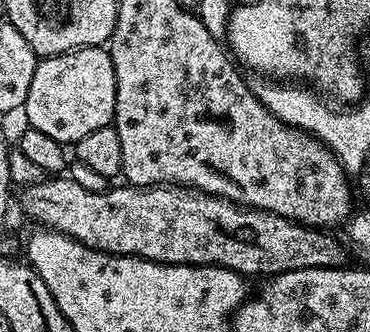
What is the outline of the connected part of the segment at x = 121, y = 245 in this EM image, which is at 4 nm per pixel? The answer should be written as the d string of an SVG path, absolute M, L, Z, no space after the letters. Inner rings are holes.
M45 178L37 184L27 185L23 189L24 197L20 204L24 207L24 212L28 216L33 216L43 227L51 228L54 232L61 232L86 246L90 246L99 252L109 252L115 256L137 256L153 260L159 264L217 264L220 268L229 268L240 273L245 278L260 276L259 278L271 278L289 272L290 270L306 270L307 268L343 268L344 248L335 240L335 235L318 228L309 228L307 224L297 224L295 220L287 220L273 212L263 212L257 208L243 208L240 204L234 204L230 200L223 200L220 196L210 196L206 192L198 192L190 188L181 188L179 186L149 186L147 188L137 188L135 186L123 186L124 188L109 187L107 192L95 192L94 190L85 190L83 186L78 186L71 178Z

